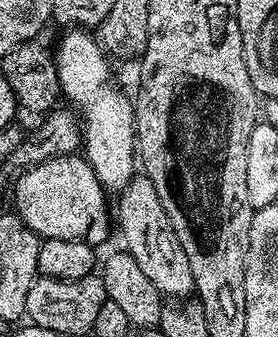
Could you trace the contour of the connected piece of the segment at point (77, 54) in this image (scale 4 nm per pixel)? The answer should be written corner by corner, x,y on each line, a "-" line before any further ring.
75,27
64,33
67,34
60,39
59,49
54,50
59,92
66,100
68,97
72,101
70,104
81,114
81,149
97,179
108,191
122,191
137,173
135,107
132,98
126,97
111,82
112,62
103,46
88,30

